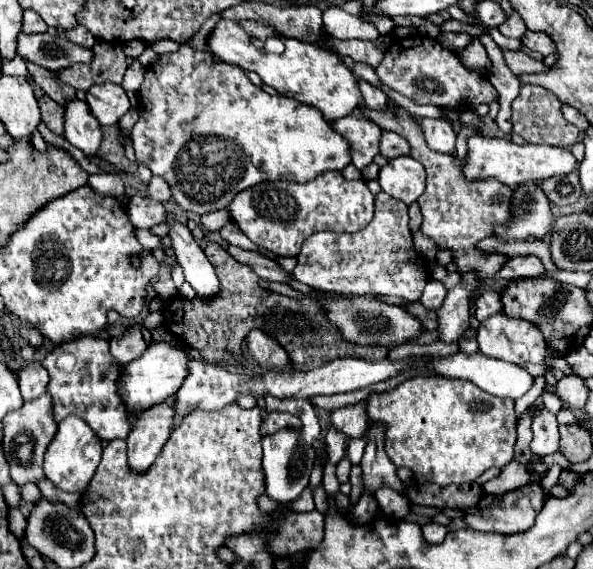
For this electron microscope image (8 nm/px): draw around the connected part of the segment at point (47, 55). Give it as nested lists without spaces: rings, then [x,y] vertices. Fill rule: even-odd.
[[[21,33],[17,41],[17,53],[23,59],[33,61],[49,71],[61,71],[75,63],[91,63],[93,59],[91,49],[49,33],[37,35]]]

